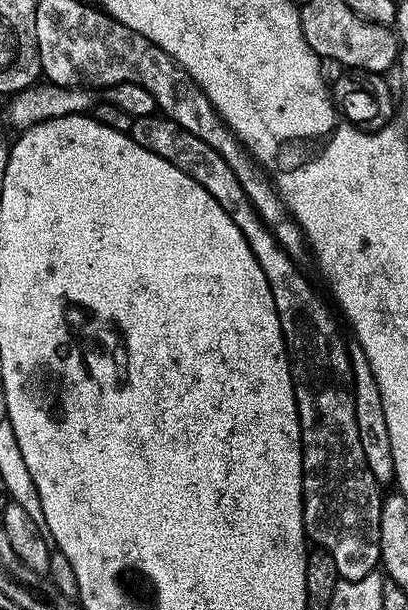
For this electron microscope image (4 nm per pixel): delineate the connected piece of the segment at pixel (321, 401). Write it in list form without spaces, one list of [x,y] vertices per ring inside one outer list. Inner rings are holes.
[[[159,113],[146,115],[140,119],[132,119],[129,134],[133,141],[137,141],[137,145],[141,145],[141,149],[149,149],[149,153],[157,153],[157,157],[165,157],[165,161],[169,161],[169,165],[177,165],[177,169],[181,169],[181,173],[189,173],[189,177],[193,177],[193,181],[197,181],[197,185],[201,185],[201,189],[207,190],[209,197],[213,197],[213,201],[217,201],[217,205],[221,205],[221,209],[225,209],[225,213],[229,213],[229,217],[233,217],[233,225],[237,225],[237,229],[241,229],[245,241],[249,242],[249,249],[253,250],[253,255],[256,257],[258,264],[261,265],[262,272],[265,273],[266,281],[268,281],[269,287],[273,292],[274,307],[277,309],[277,317],[281,321],[281,333],[287,346],[287,359],[291,362],[291,380],[295,390],[297,413],[299,414],[299,424],[301,425],[301,441],[303,442],[303,528],[307,530],[308,540],[318,550],[329,553],[329,557],[333,557],[333,565],[337,565],[337,573],[340,580],[361,581],[361,577],[365,577],[380,566],[379,546],[381,545],[381,533],[379,530],[381,529],[381,509],[383,508],[385,495],[384,492],[379,492],[382,491],[381,485],[374,479],[373,473],[370,472],[369,464],[365,461],[364,450],[361,449],[360,434],[357,433],[357,420],[354,413],[354,381],[348,355],[348,344],[346,342],[343,343],[342,337],[339,336],[339,331],[335,328],[334,317],[327,312],[326,305],[319,300],[319,295],[311,288],[310,281],[301,275],[297,269],[298,264],[280,248],[279,243],[266,223],[251,208],[251,202],[245,197],[241,185],[235,180],[235,174],[229,169],[227,162],[212,147],[205,145],[205,141],[201,141],[201,137],[193,137],[193,133],[189,133],[189,129],[181,129],[181,125],[177,125],[172,119],[166,118]]]

